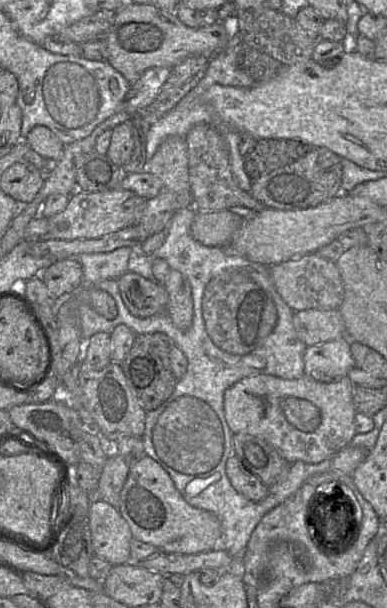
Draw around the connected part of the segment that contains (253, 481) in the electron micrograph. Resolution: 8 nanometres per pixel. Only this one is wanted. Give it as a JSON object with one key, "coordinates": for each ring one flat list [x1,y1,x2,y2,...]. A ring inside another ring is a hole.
{"coordinates":[[236,453,227,460,226,474,234,489,247,499,258,502,268,495,268,486,244,467]]}

